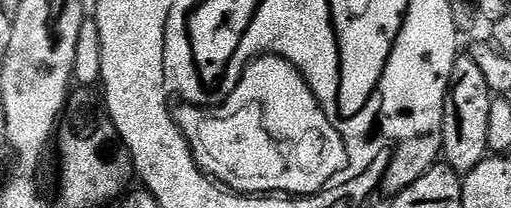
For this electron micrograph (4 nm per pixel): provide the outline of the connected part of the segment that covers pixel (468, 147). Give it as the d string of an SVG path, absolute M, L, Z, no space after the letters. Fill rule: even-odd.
M469 55L456 56L447 94L443 96L443 122L439 128L439 148L446 168L466 175L473 166L488 156L486 123L492 100L481 69L473 63Z

